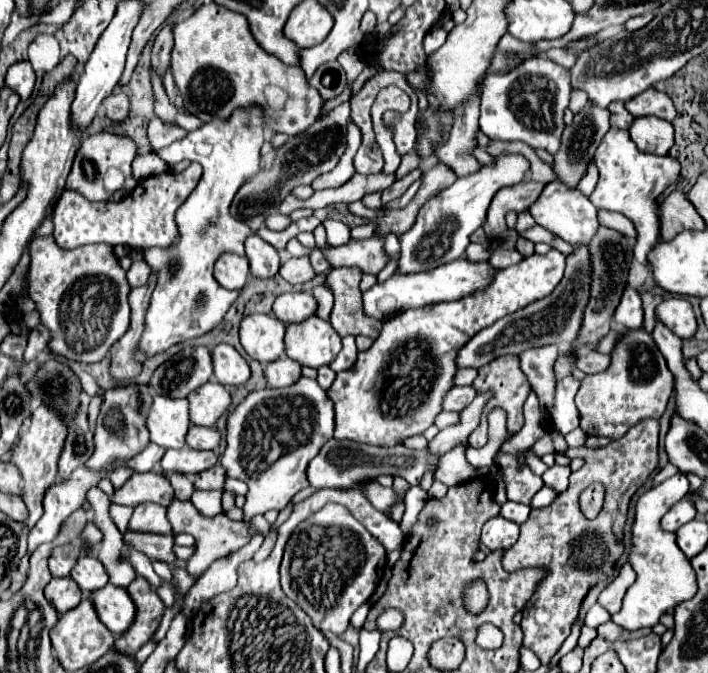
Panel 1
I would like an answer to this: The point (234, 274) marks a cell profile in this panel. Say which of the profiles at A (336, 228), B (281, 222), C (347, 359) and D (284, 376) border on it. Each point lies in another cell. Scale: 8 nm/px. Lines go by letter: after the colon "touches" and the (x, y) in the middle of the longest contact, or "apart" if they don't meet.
A: apart
B: apart
C: apart
D: apart

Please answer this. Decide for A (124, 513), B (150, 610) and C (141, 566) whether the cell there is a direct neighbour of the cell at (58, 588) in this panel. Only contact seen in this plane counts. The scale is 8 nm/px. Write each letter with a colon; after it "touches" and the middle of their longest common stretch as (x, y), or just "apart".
A: apart
B: apart
C: apart

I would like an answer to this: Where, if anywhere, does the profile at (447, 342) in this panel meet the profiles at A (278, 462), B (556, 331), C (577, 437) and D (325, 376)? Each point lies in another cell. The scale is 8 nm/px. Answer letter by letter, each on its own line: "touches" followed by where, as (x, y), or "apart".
A: touches (330, 399)
B: touches (510, 313)
C: apart
D: touches (333, 382)

